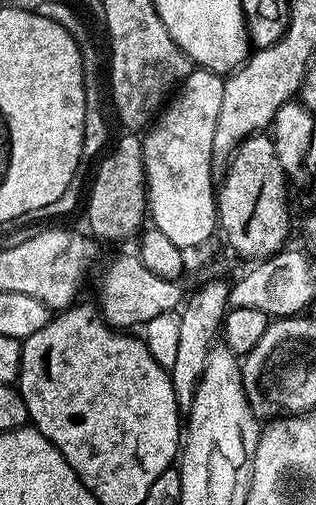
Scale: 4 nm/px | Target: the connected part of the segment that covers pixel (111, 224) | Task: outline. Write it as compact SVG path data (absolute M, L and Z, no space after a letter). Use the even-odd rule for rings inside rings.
M124 135L116 150L105 159L92 181L92 194L87 194L88 225L91 236L104 241L124 241L141 232L148 213L148 193L145 185L141 138ZM144 221L144 223L143 223ZM101 237L101 238L100 238Z

